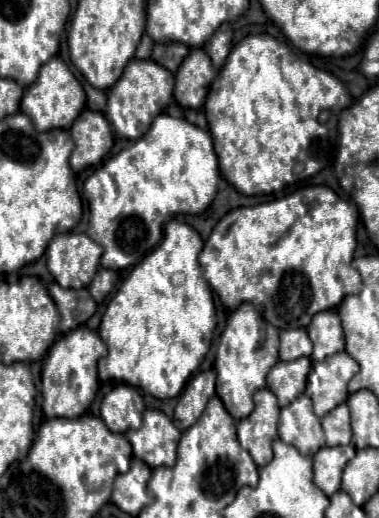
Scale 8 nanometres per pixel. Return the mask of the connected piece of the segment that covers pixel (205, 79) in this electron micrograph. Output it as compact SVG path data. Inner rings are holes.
M193 48L175 74L175 100L183 110L201 108L213 78L217 76L209 56L201 48Z

